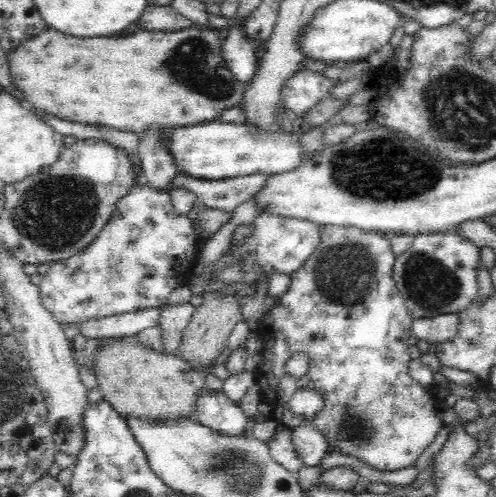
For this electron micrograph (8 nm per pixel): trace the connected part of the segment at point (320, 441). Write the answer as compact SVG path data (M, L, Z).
M310 422L292 428L292 445L302 466L316 466L327 454L325 437Z

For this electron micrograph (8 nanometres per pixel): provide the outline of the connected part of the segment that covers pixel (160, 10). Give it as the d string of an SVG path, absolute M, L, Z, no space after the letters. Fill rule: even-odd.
M148 5L138 23L140 30L152 32L180 31L194 27L190 19L177 14L170 5Z

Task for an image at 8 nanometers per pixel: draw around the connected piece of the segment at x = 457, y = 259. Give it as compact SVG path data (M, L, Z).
M455 232L420 234L412 246L395 257L393 279L414 319L434 318L446 313L461 313L478 298L480 249Z

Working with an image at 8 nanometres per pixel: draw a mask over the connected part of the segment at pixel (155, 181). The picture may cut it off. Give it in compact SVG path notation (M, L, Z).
M166 125L161 129L145 130L141 133L142 142L138 143L143 183L158 191L170 190L173 178L178 174L174 158L159 145L158 136L171 128Z

